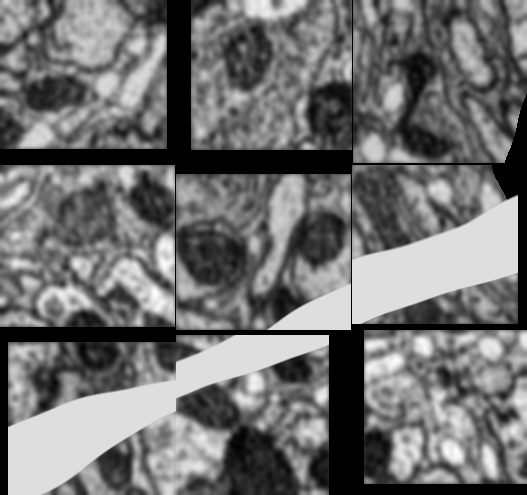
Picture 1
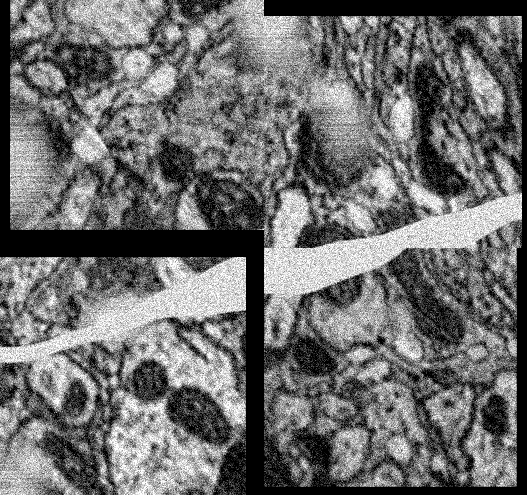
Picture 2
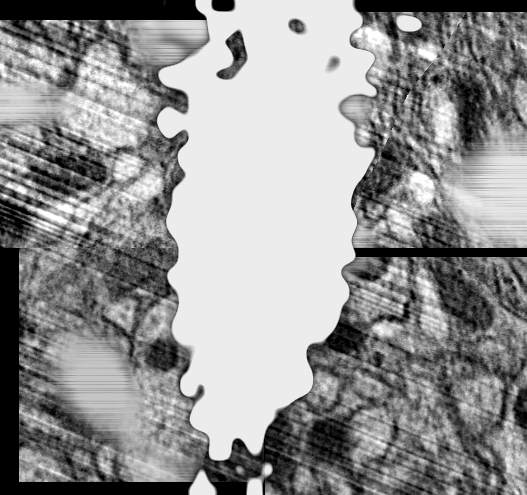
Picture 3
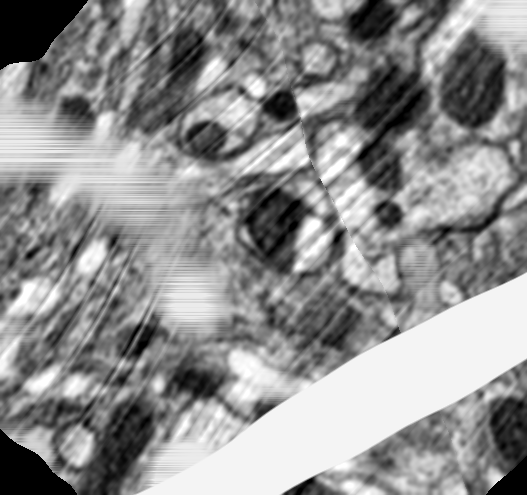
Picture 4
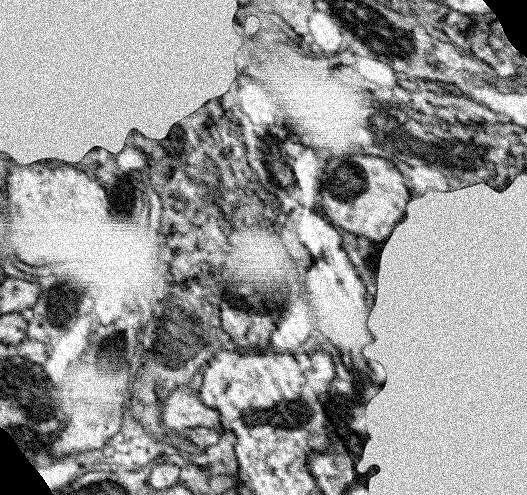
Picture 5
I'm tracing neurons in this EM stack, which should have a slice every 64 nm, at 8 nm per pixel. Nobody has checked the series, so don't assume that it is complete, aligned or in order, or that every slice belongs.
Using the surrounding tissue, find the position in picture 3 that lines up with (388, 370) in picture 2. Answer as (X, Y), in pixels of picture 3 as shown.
(414, 348)

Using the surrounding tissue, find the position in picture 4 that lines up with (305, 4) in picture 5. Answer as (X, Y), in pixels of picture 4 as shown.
(40, 209)

